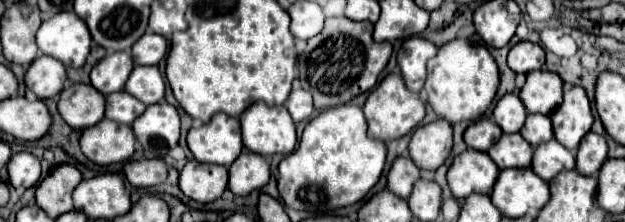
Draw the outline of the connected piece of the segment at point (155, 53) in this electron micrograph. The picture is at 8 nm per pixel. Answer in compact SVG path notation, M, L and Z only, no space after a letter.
M145 32L135 44L133 44L133 62L135 64L159 64L167 54L167 40L159 34Z

